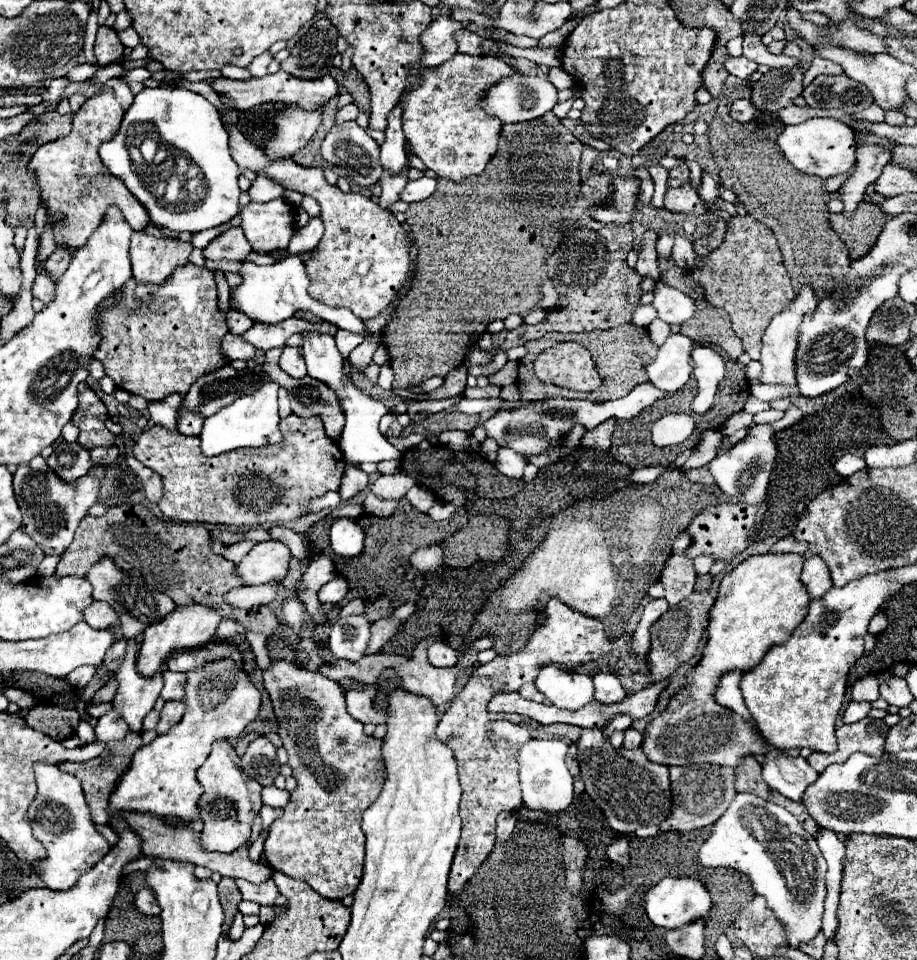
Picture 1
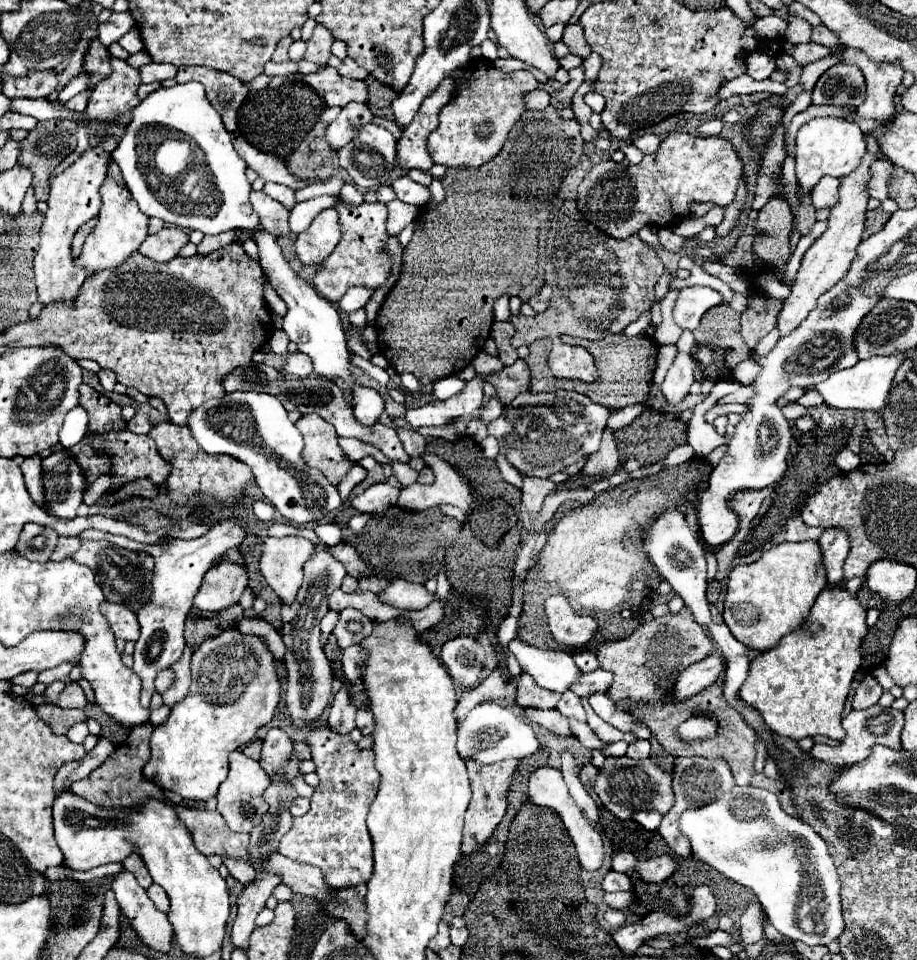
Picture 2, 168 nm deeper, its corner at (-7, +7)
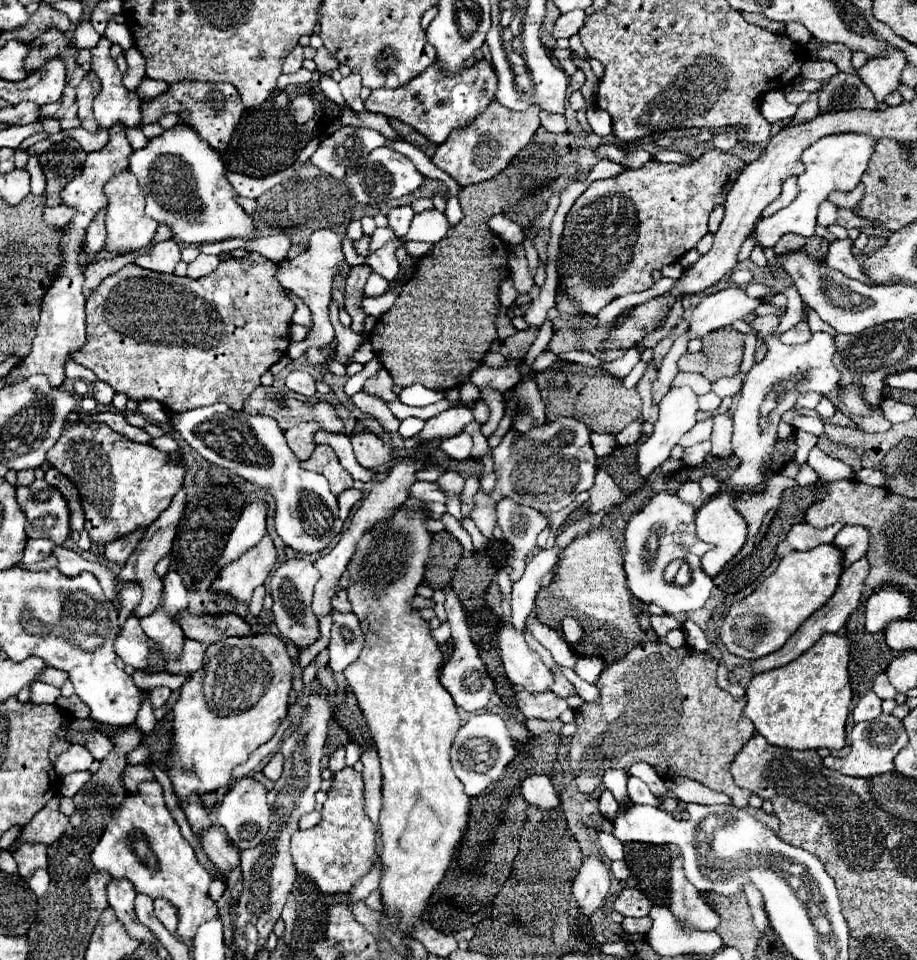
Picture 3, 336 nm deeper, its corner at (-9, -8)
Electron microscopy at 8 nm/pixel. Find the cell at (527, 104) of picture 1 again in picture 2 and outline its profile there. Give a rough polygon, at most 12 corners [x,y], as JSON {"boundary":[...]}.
{"boundary":[[543,89],[525,97],[527,109],[545,109],[549,93]]}

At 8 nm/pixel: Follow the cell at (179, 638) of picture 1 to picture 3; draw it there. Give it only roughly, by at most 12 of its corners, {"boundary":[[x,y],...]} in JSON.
{"boundary":[[269,534],[219,572],[211,590],[249,604],[265,584],[275,546]]}

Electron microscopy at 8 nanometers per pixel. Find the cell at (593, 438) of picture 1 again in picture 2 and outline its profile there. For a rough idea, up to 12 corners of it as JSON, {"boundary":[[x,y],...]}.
{"boundary":[[609,429],[583,473],[609,477],[619,467],[619,453]]}

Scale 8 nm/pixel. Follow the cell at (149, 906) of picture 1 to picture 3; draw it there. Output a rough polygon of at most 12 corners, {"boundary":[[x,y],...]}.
{"boundary":[[155,900],[155,916],[173,934],[177,912],[173,904]]}

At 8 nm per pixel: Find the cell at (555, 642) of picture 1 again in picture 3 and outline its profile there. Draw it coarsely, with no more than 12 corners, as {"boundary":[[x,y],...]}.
{"boundary":[[565,616],[563,640],[573,646],[583,638],[577,620]]}

